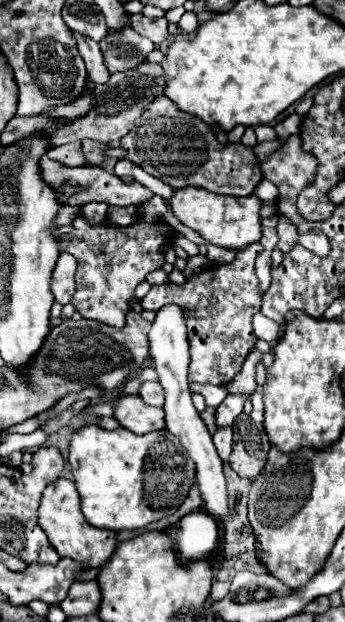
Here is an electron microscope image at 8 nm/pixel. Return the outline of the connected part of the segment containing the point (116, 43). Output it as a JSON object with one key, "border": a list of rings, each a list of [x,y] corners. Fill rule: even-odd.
{"border":[[[123,26],[121,30],[109,32],[99,44],[105,66],[111,74],[131,70],[133,66],[145,62],[147,54],[151,54],[155,48],[149,38],[137,34],[131,26]]]}

